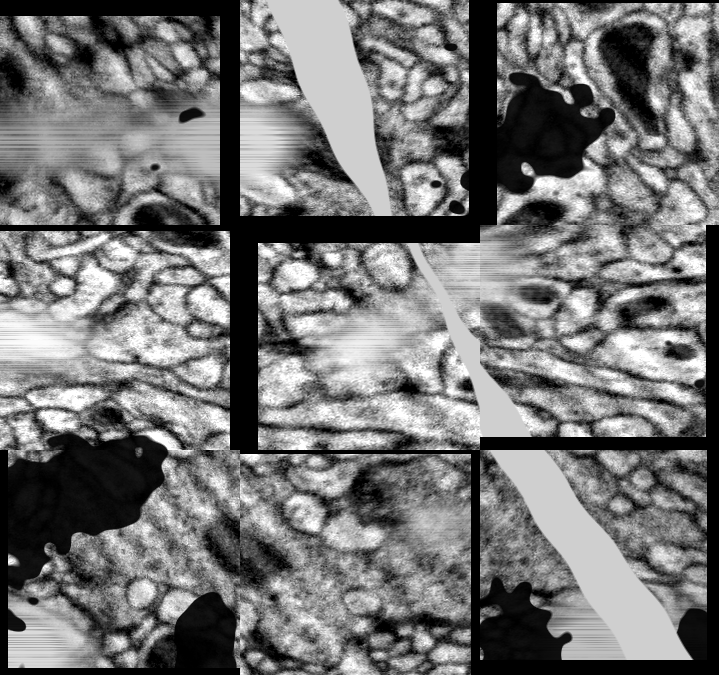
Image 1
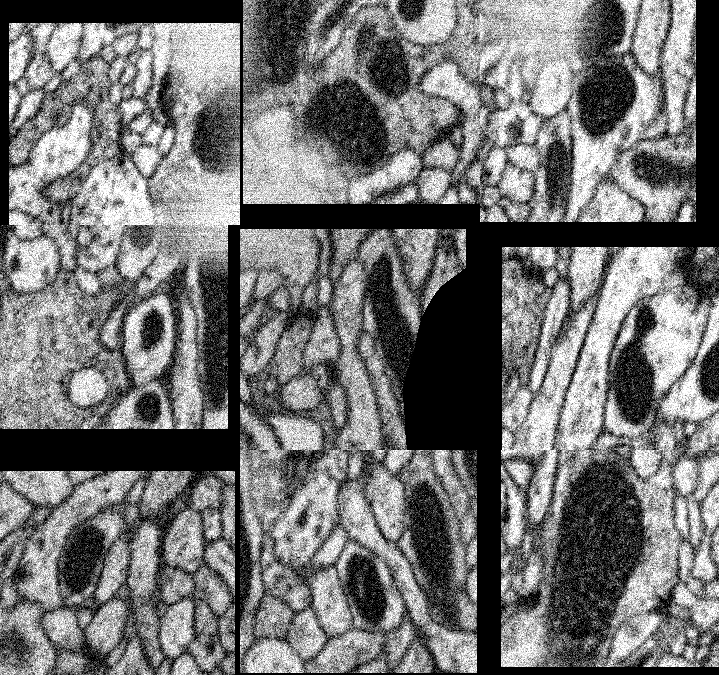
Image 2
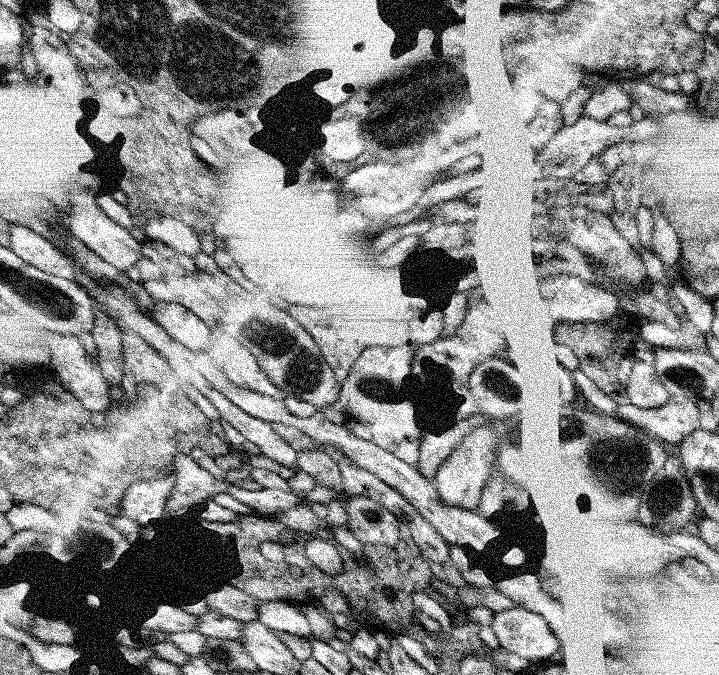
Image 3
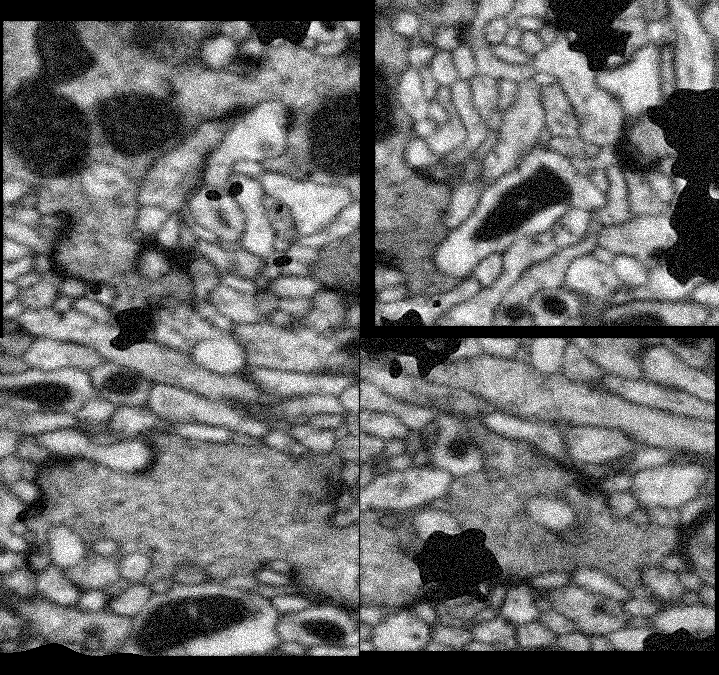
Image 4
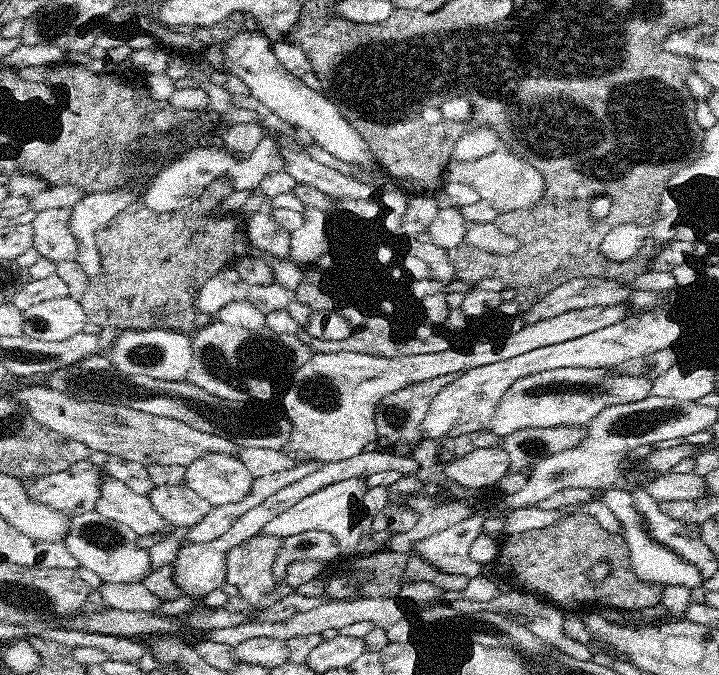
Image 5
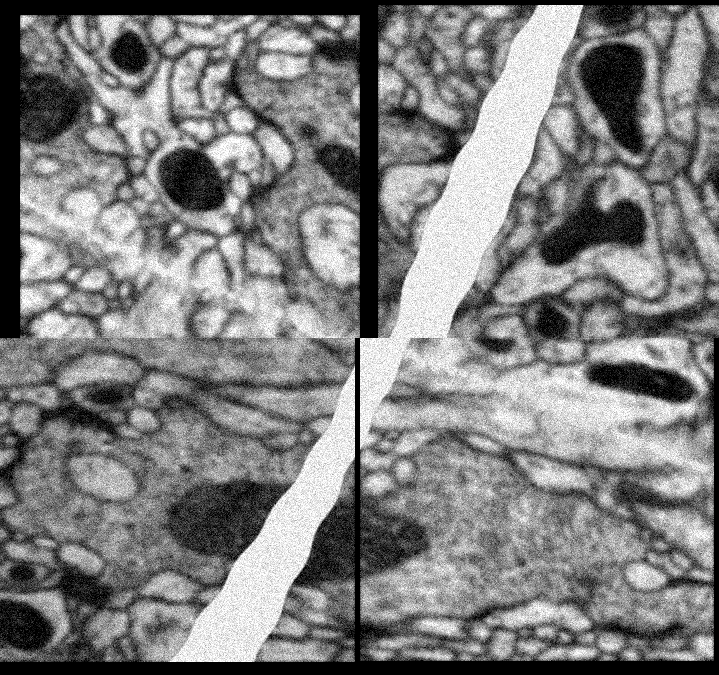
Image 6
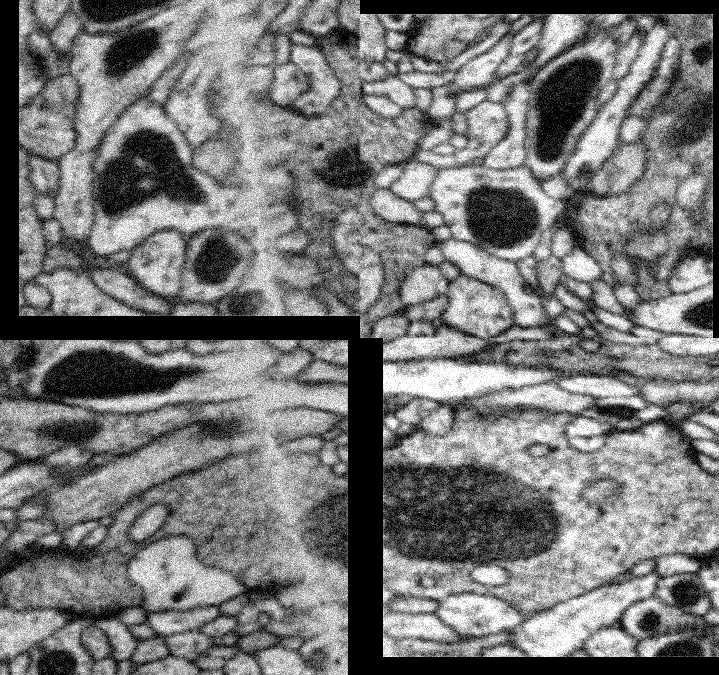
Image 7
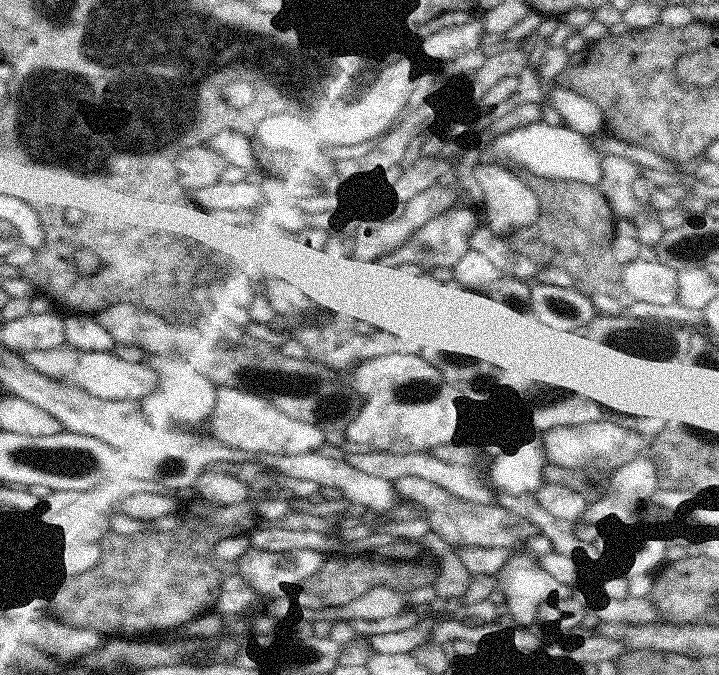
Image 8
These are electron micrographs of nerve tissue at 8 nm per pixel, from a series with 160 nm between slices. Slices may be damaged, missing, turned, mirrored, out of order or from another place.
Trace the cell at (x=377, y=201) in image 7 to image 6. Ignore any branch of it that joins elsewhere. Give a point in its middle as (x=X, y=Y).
(x=276, y=149)

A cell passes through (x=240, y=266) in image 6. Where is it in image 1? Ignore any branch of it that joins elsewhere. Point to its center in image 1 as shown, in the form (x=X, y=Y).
(x=262, y=293)

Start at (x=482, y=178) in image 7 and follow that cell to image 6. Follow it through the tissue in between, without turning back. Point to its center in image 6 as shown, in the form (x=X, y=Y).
(x=195, y=180)

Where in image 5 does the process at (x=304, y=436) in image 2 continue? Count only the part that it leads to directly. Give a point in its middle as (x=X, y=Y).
(x=653, y=564)

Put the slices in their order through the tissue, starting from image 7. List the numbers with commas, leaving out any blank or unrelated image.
7, 6, 1, 4, 3, 8, 5, 2

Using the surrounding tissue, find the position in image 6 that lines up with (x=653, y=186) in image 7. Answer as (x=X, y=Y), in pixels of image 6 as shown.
(x=55, y=150)

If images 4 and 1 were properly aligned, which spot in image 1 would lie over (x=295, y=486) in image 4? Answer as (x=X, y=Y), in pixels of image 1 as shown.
(x=250, y=526)

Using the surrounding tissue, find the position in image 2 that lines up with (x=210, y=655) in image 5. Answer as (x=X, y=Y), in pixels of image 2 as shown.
(x=205, y=486)

